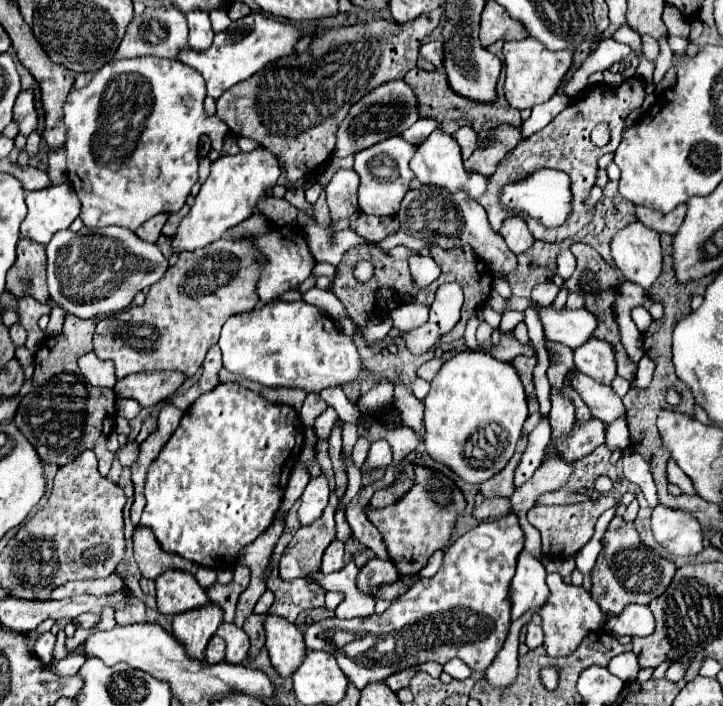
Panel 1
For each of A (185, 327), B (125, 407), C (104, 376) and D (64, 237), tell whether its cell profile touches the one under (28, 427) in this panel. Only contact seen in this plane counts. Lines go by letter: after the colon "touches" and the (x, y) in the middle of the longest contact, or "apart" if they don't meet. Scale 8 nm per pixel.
A: touches (93, 335)
B: touches (115, 406)
C: touches (96, 386)
D: touches (81, 317)

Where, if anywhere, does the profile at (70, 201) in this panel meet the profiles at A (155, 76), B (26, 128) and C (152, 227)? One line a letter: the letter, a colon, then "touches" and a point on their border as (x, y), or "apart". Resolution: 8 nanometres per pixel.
A: touches (77, 196)
B: apart
C: apart

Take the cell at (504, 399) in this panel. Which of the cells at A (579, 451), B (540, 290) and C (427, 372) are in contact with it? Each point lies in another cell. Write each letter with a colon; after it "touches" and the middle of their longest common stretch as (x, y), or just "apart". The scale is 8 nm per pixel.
A: apart
B: apart
C: touches (438, 370)

